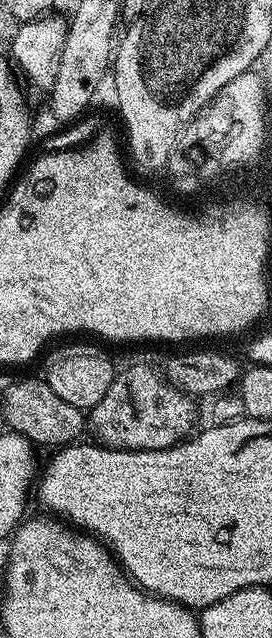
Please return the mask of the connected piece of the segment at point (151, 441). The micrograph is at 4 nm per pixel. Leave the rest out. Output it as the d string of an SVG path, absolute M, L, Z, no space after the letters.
M136 364L125 372L124 369L117 371L102 402L90 410L90 432L97 436L93 437L105 448L122 448L130 452L172 448L176 444L185 443L197 431L196 404L197 401L185 395L182 389L176 388L163 371L155 372L148 364Z

